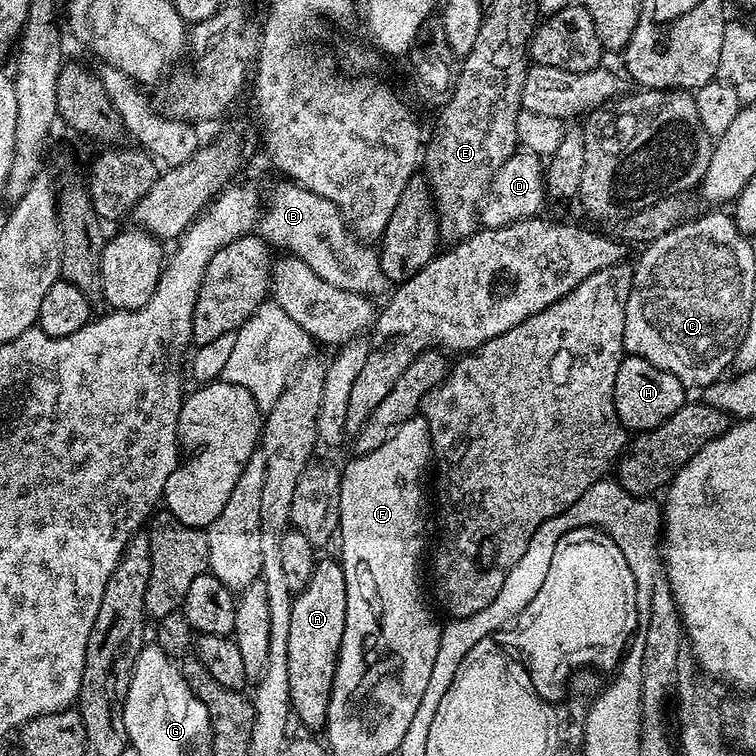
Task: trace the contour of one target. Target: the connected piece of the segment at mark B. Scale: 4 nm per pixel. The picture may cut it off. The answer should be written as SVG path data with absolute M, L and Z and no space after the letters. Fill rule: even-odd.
M280 182L272 192L272 197L268 200L268 209L263 209L258 220L258 234L273 249L283 250L285 253L297 256L318 278L330 282L338 290L347 292L357 292L360 296L369 298L375 297L375 292L380 292L386 287L386 281L380 269L380 258L375 247L369 246L365 241L359 239L352 231L349 221L346 219L340 207L310 190L300 187L291 182Z

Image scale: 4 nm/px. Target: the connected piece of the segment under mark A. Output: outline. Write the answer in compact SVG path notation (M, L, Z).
M317 559L310 582L295 593L290 610L290 670L291 715L308 728L323 729L328 722L330 694L342 646L342 630L346 626L346 574L339 559Z

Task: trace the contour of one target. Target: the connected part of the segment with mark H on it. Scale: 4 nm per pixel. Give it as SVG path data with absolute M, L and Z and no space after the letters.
M625 355L618 366L618 374L614 378L614 406L625 428L633 433L649 432L669 420L685 404L684 395L685 386L677 376L658 370L658 366L646 362L646 358Z

